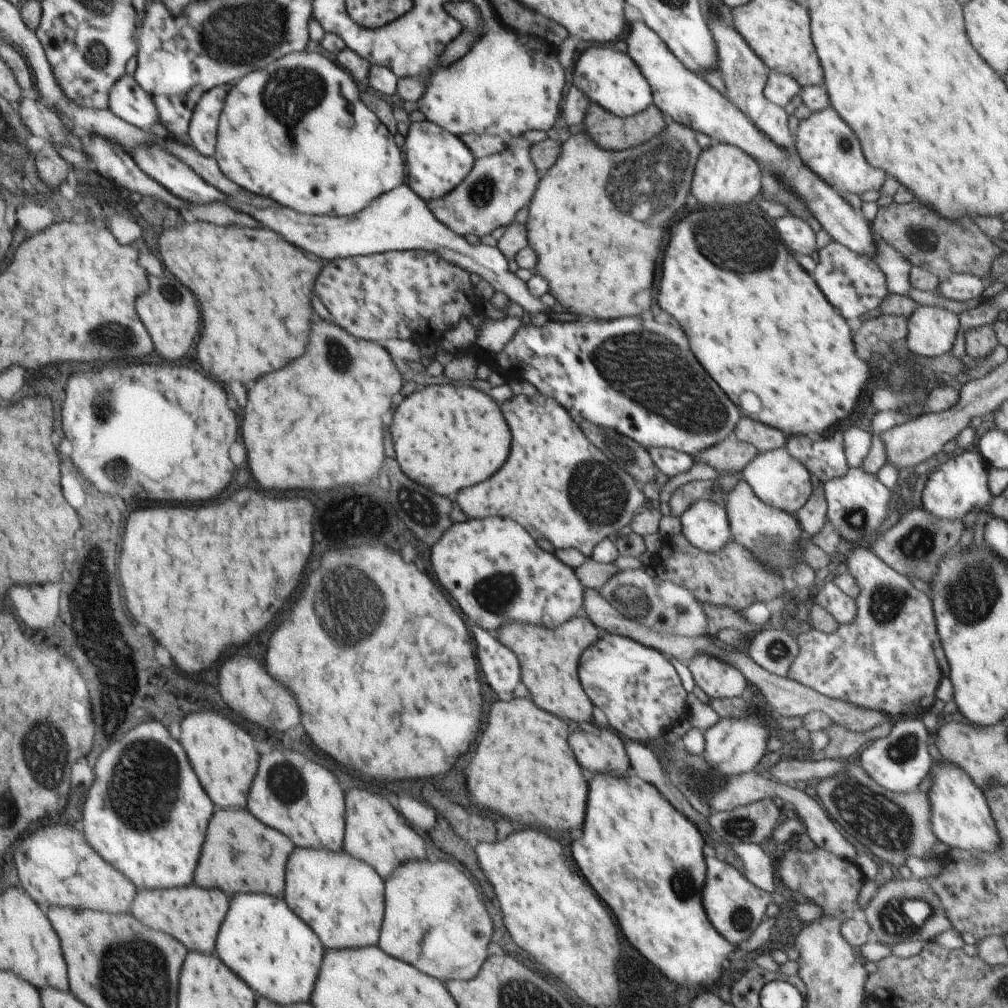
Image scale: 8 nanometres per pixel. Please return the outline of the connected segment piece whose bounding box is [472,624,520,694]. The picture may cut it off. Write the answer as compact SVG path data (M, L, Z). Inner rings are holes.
M472 624L472 634L486 682L496 694L510 694L516 684L520 684L520 664L516 654L500 644L493 633L476 624Z

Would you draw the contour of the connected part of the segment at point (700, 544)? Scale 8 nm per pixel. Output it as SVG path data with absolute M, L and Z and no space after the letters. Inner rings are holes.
M696 500L678 520L688 542L704 552L718 552L733 540L726 509L718 502Z

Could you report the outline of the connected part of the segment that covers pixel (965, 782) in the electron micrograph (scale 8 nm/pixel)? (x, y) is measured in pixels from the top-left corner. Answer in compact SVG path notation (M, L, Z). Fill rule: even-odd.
M946 758L942 761L933 760L929 775L932 779L928 790L930 822L938 843L942 846L956 846L962 850L998 852L1002 840L996 830L996 822L992 820L991 807L986 802L983 791L970 780L970 776Z

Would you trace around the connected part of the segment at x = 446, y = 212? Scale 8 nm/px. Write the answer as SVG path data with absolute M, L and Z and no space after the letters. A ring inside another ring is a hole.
M522 136L511 139L506 143L507 148L500 154L494 154L494 156L484 156L484 158L475 158L474 166L472 170L468 172L468 176L464 177L464 180L453 188L445 195L441 195L436 200L428 200L426 206L432 214L447 226L452 232L456 232L458 236L468 236L468 234L474 234L474 236L486 236L486 234L492 234L494 230L498 228L504 228L512 224L517 212L520 212L521 208L524 208L525 204L532 200L533 192L536 192L536 184L540 180L541 176L537 175L537 168L530 156L530 147L532 143L528 140L524 140Z

